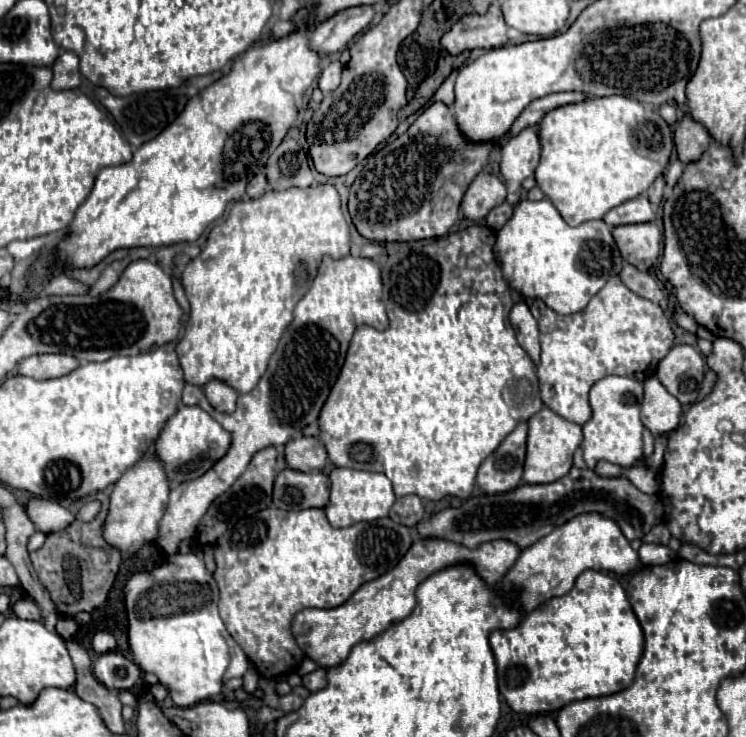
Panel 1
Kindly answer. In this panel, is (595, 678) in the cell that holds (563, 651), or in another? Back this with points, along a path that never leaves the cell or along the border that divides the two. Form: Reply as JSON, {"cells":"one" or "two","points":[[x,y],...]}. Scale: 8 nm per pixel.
{"cells":"one","points":[[576,669]]}

